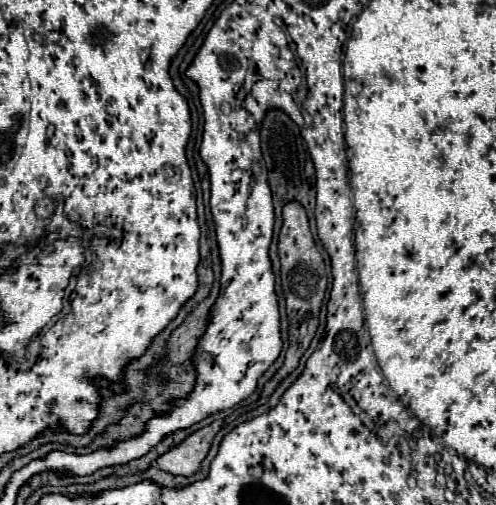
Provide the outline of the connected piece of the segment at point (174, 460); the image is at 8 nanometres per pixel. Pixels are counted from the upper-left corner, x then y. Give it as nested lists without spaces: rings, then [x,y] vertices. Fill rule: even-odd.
[[[217,420],[209,426],[205,426],[203,430],[197,430],[195,434],[191,434],[181,446],[173,448],[169,454],[161,456],[157,460],[159,468],[165,472],[171,472],[173,476],[191,476],[201,468],[203,458],[207,456],[211,442],[215,438],[215,434],[221,430],[223,422]]]

